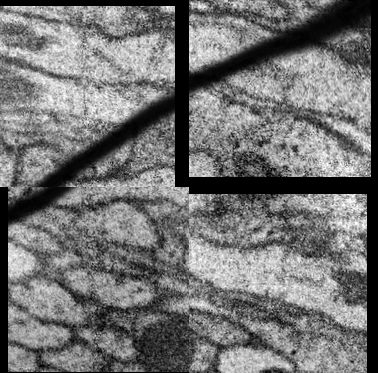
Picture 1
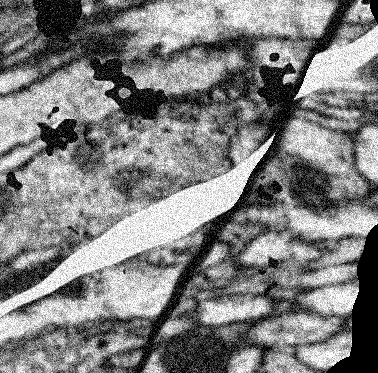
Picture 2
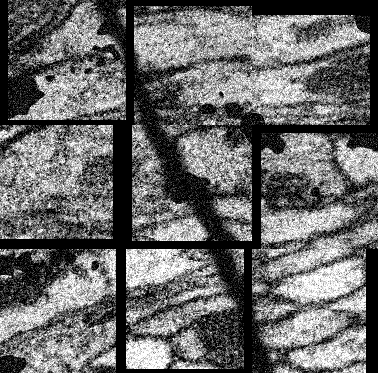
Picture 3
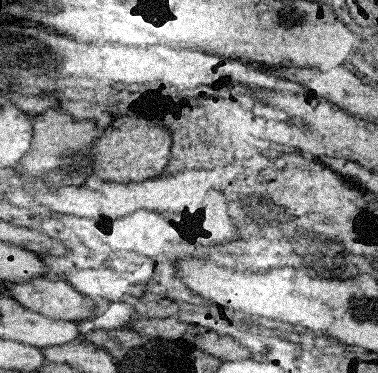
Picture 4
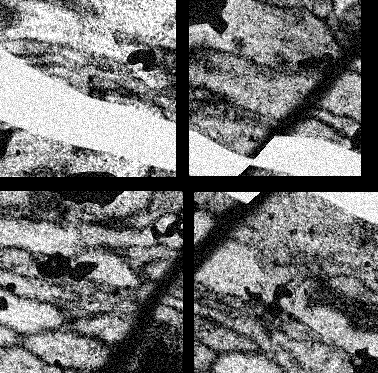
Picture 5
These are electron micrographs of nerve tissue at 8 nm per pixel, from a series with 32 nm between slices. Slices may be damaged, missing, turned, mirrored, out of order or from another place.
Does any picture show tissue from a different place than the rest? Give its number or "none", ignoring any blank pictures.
none

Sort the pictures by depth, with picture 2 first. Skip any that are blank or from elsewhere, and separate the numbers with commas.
2, 5, 3, 1, 4

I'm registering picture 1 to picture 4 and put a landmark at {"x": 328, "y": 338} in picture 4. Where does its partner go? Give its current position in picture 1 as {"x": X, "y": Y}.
{"x": 323, "y": 321}

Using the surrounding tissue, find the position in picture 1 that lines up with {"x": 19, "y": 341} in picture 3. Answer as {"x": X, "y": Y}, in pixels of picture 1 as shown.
{"x": 361, "y": 340}

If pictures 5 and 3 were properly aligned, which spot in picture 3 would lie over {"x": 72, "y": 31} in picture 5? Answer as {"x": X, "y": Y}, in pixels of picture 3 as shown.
{"x": 258, "y": 90}

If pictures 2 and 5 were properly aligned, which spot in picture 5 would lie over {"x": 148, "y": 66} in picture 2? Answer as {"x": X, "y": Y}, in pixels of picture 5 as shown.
{"x": 248, "y": 65}

